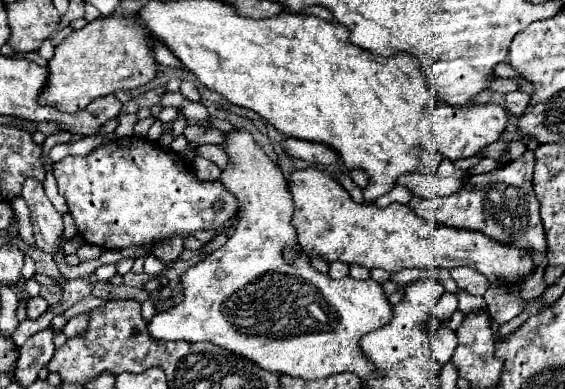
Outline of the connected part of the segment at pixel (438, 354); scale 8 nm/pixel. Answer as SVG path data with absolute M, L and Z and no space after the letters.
M442 324L436 330L436 334L430 338L430 342L432 342L432 356L436 358L438 364L446 364L452 358L456 344L458 344L454 330L450 330L446 324Z

